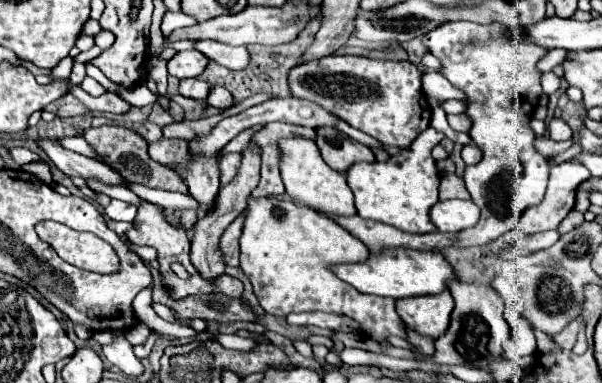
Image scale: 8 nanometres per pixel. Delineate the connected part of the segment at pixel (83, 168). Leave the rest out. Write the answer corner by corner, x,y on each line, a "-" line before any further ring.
41,139
37,143
45,149
45,153
55,163
55,167
59,167
69,177
95,179
95,181
101,181
105,185
127,187
127,183
123,181
123,177
117,171
113,171
111,167
107,167
105,163
101,163
101,161
95,161
91,157
79,155
75,151
67,151
67,149
63,149
61,145
57,145
51,139

